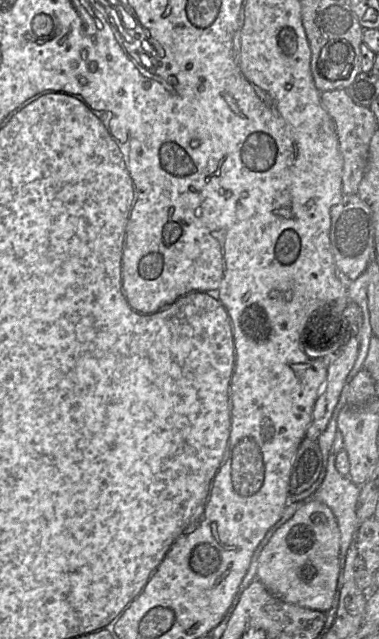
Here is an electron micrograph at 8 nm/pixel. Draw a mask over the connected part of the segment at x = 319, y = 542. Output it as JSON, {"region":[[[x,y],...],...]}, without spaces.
{"region":[[[309,501],[281,525],[260,554],[256,578],[278,599],[301,607],[327,611],[339,575],[340,530],[331,509]]]}

